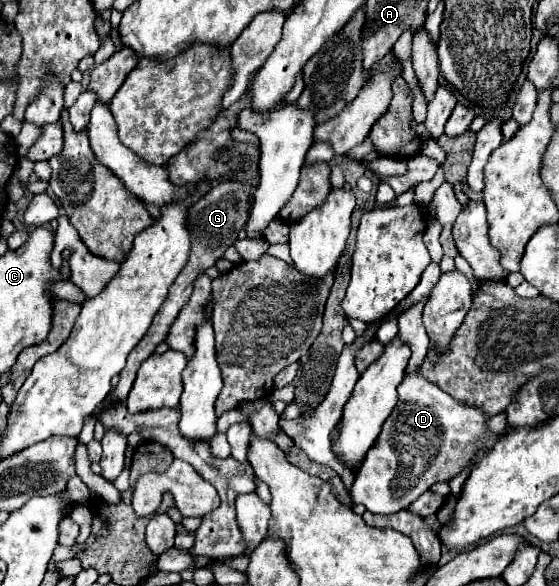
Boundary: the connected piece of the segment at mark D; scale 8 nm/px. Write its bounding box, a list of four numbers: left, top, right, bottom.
[350,297,500,515]

